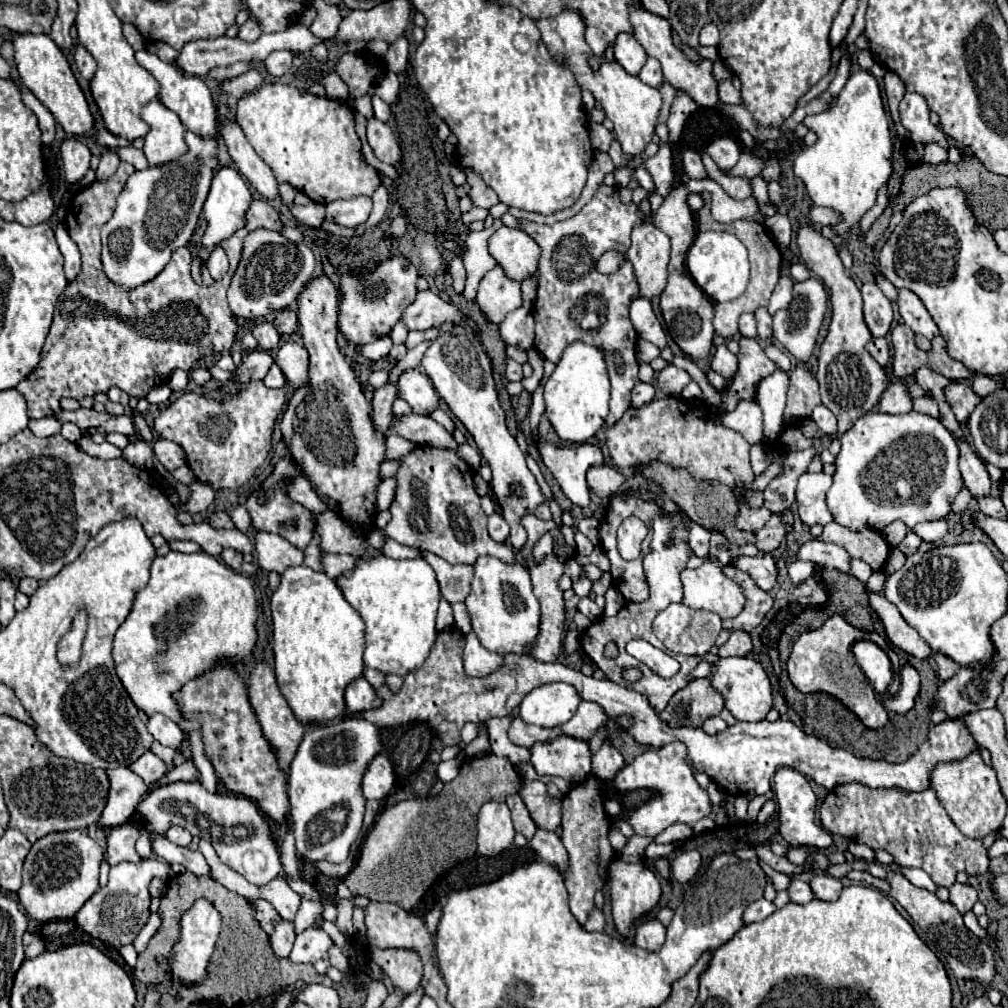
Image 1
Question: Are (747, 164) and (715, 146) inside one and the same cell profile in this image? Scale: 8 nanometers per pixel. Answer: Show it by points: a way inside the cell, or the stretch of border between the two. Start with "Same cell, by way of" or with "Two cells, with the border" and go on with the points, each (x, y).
Two cells, with the border (721, 170), (728, 170), (729, 168), (732, 168), (737, 163), (737, 160), (740, 158), (741, 152), (744, 151)

